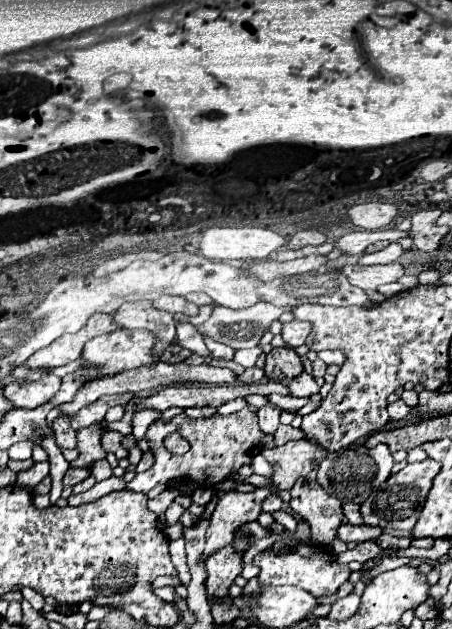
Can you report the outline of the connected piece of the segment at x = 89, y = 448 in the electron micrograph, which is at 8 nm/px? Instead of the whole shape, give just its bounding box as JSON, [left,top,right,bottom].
[70,423,107,471]

